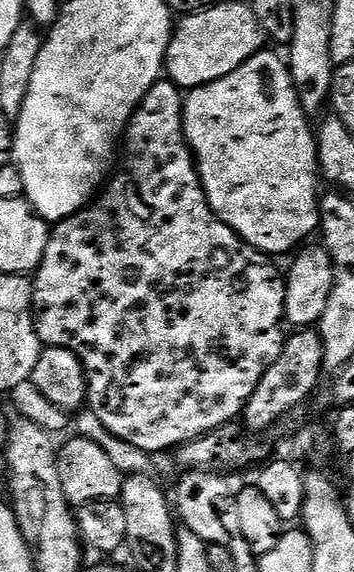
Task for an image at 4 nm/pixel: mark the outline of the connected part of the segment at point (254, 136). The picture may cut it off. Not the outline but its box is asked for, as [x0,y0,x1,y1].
[184,48,320,255]

